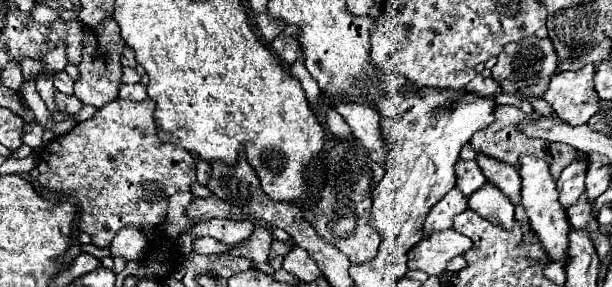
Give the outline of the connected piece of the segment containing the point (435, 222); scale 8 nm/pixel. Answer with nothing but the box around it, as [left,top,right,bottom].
[423,191,467,237]

